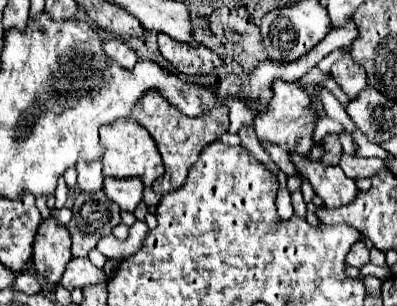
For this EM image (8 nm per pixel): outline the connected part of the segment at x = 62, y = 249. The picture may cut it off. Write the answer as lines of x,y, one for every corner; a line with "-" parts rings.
47,218
39,224
33,244
33,264
41,278
59,284
67,262
71,260
71,236
65,226
55,218

